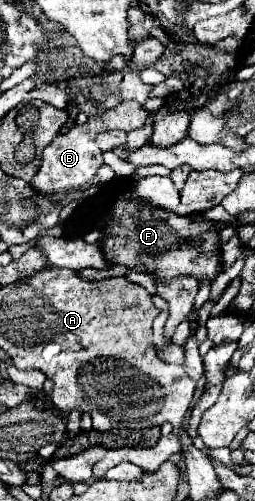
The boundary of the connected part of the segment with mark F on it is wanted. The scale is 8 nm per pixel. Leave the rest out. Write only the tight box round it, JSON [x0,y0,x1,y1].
[98,191,222,283]

